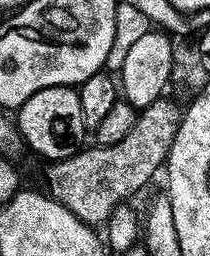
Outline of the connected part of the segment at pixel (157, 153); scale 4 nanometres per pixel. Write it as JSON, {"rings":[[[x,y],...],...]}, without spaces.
{"rings":[[[163,95],[139,110],[134,127],[130,127],[130,132],[123,139],[118,139],[118,143],[93,144],[64,161],[51,162],[44,173],[50,196],[62,203],[62,207],[72,212],[83,225],[103,226],[114,207],[132,199],[128,197],[134,196],[159,169],[161,172],[165,168],[182,116],[181,106],[176,106],[168,97]]]}

